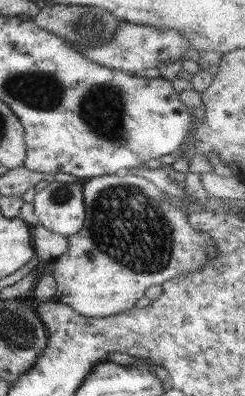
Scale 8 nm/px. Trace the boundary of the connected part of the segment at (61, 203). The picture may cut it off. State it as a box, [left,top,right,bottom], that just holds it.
[34,180,85,236]

